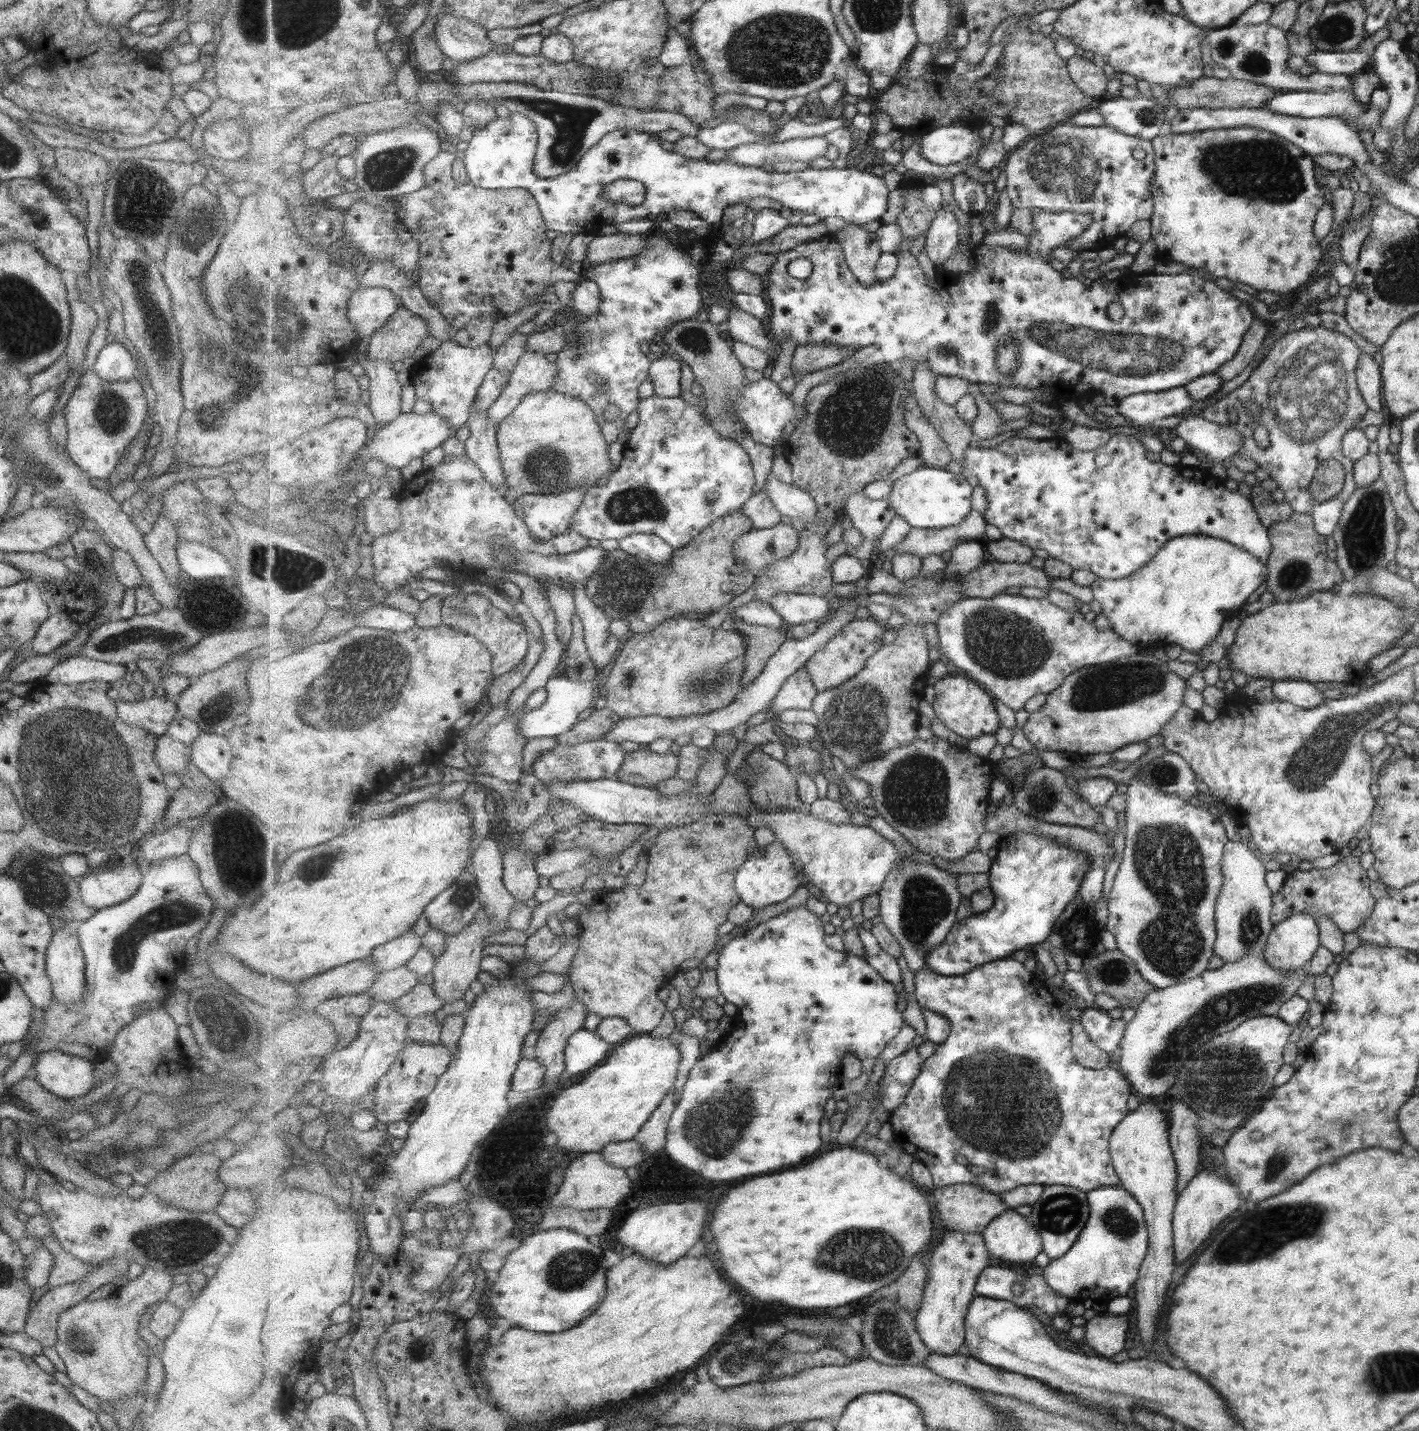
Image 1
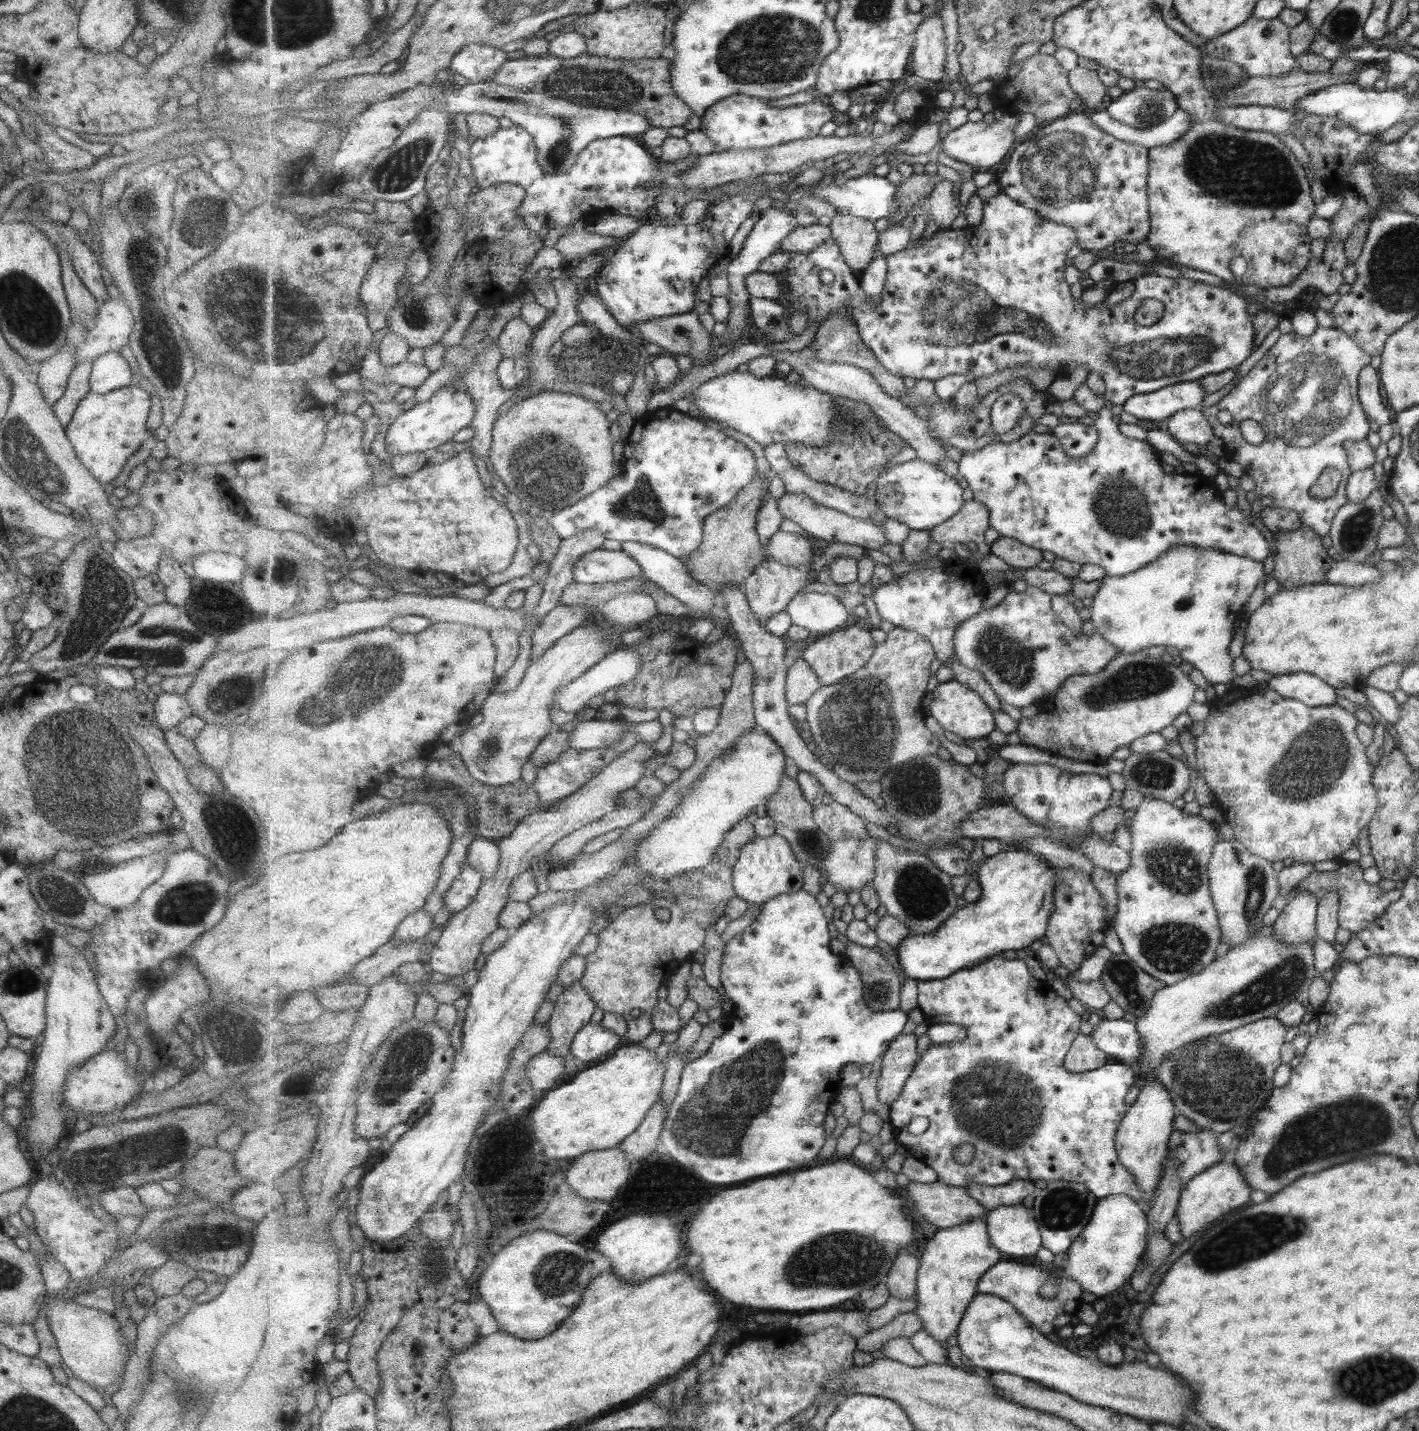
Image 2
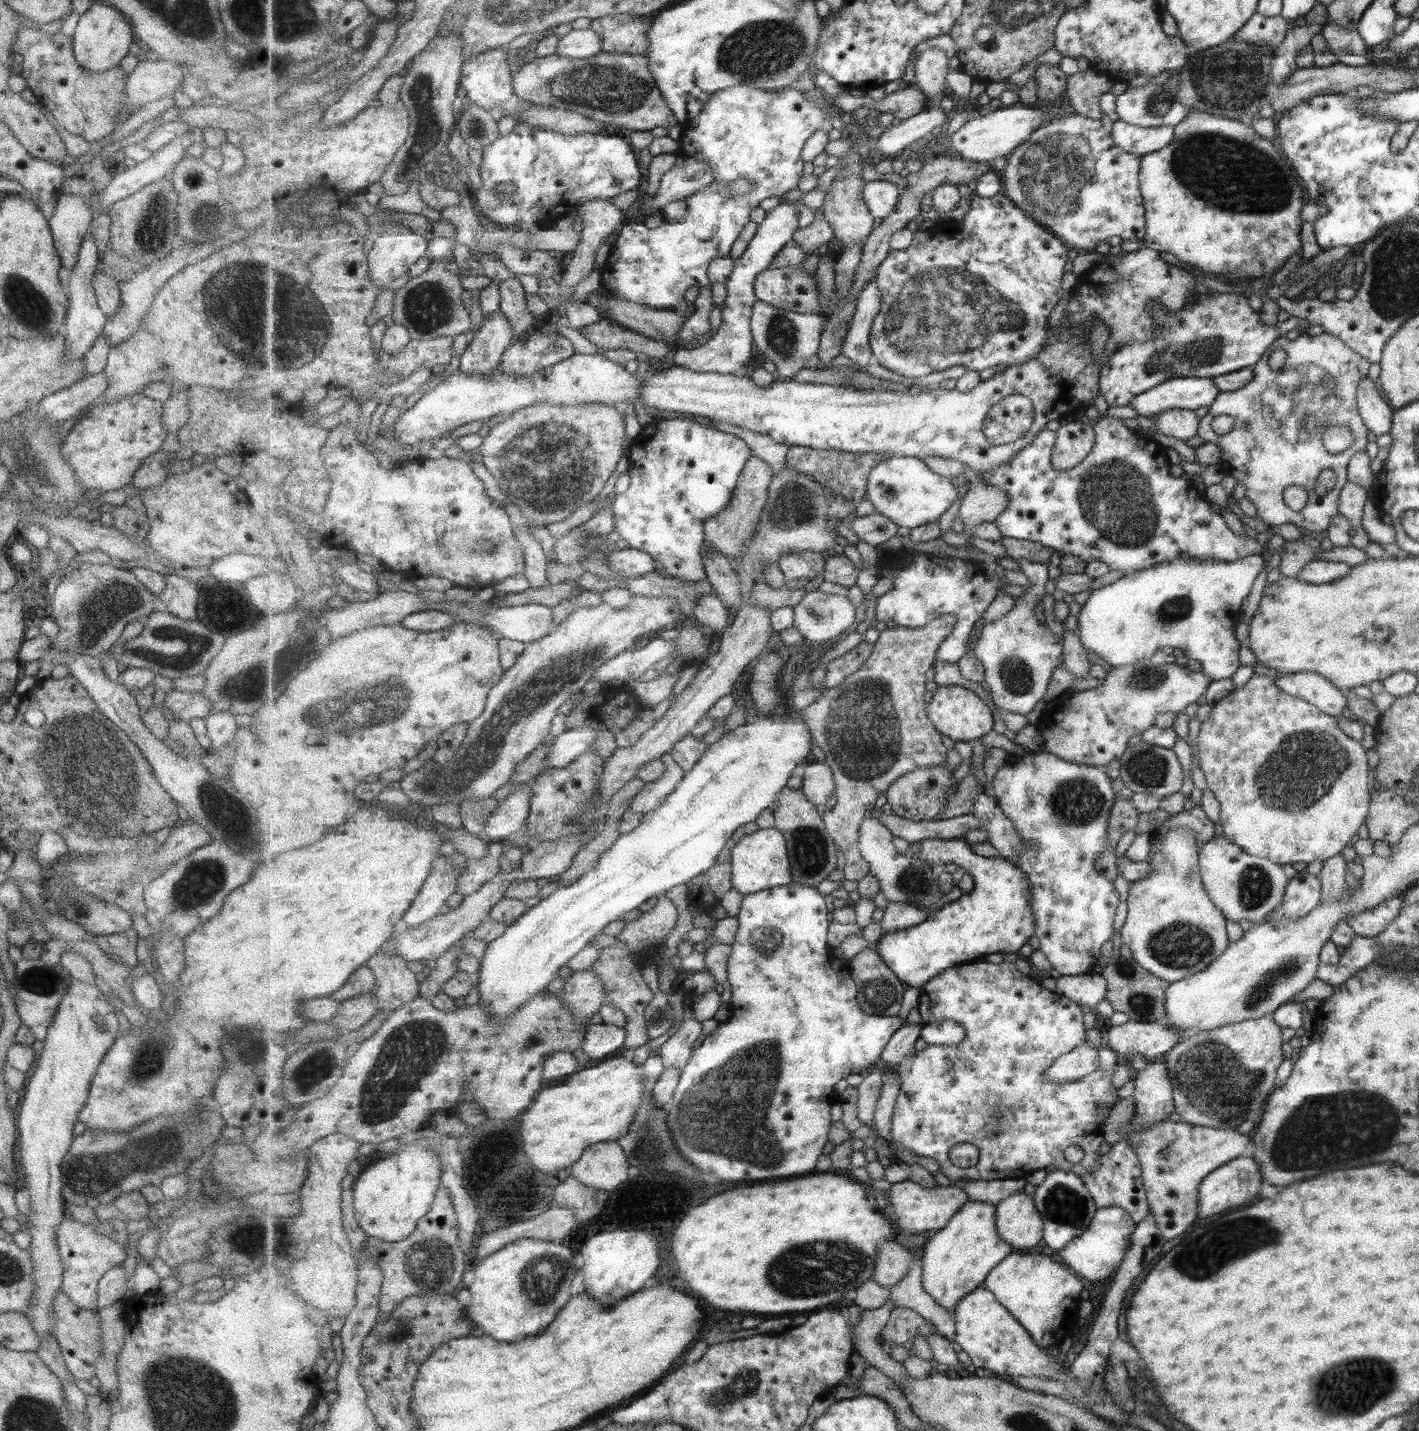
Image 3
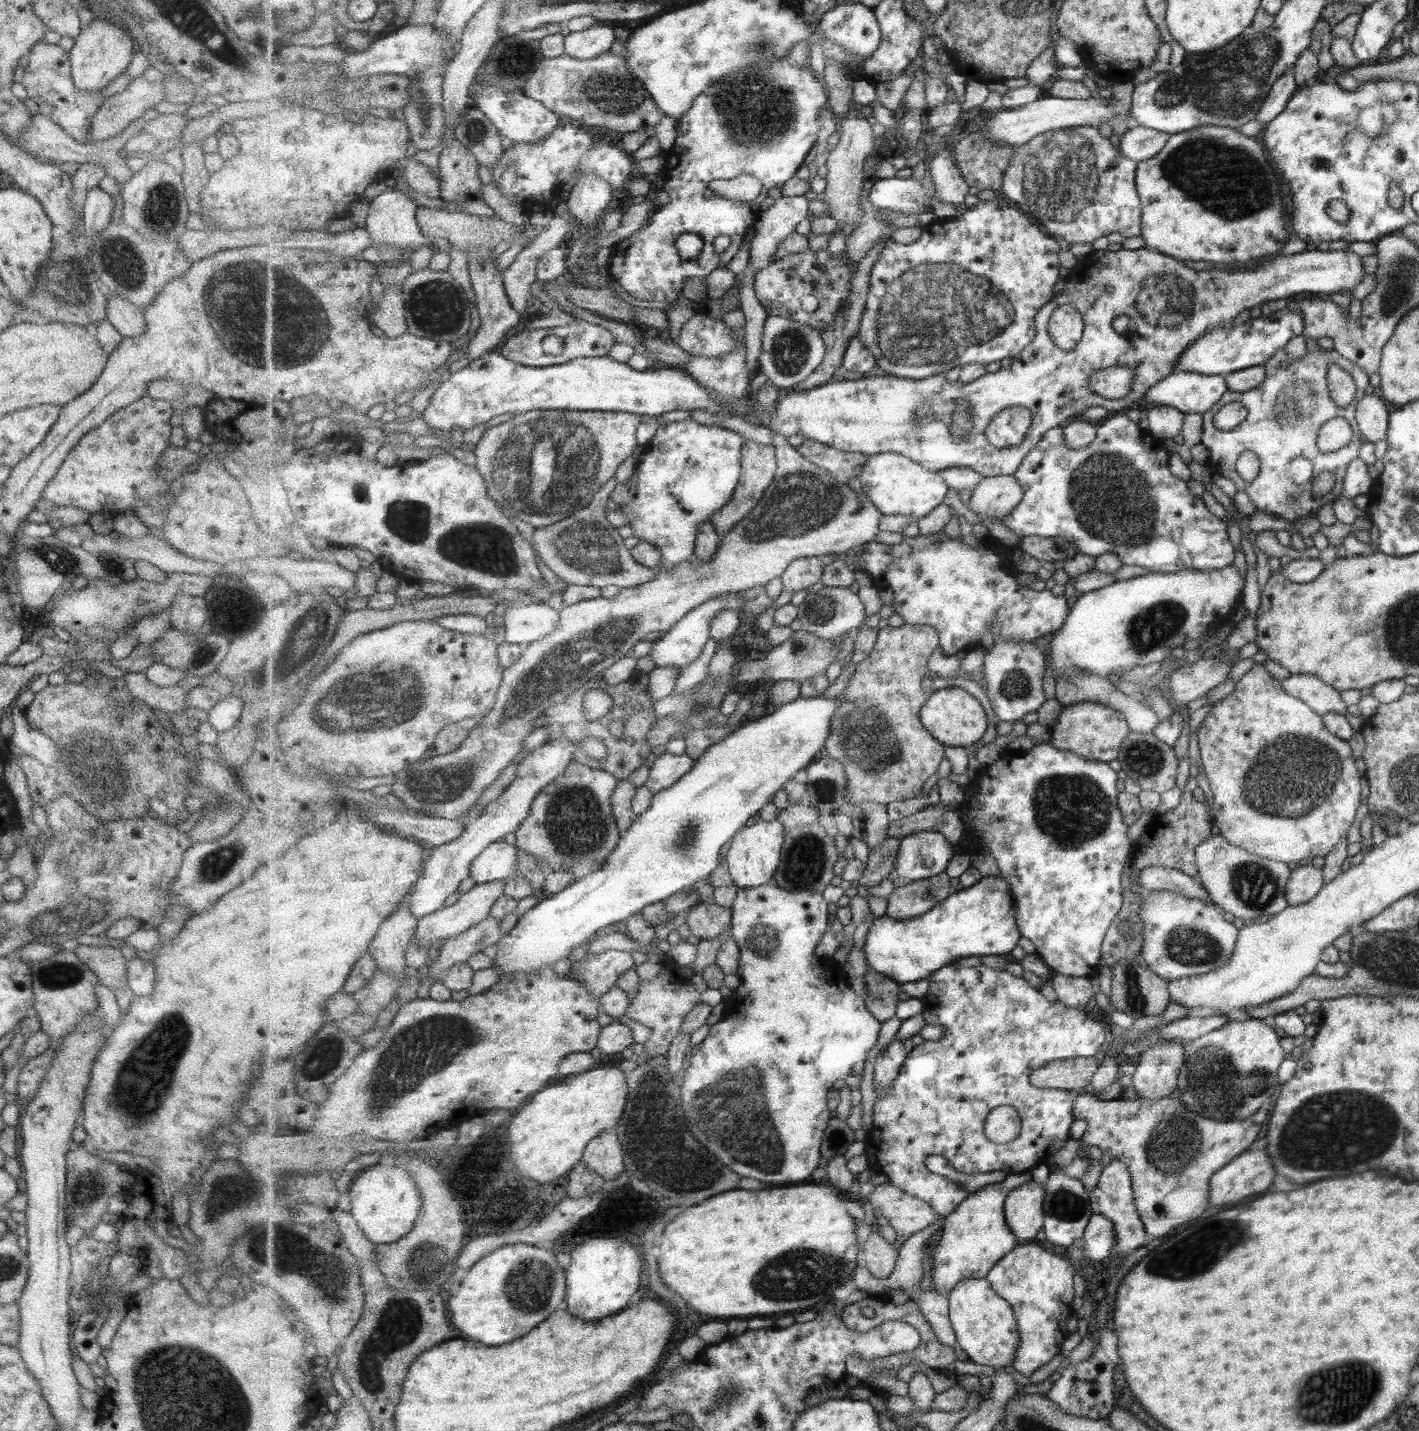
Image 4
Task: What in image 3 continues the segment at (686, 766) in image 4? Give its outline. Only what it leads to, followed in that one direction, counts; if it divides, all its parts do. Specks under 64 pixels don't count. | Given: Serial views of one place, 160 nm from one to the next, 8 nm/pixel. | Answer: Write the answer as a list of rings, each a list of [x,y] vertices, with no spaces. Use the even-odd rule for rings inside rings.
[[[672,753],[664,754],[660,759],[666,762],[666,773],[657,782],[649,782],[630,802],[630,810],[640,814],[642,821],[647,813],[652,813],[668,799],[670,794],[677,790],[678,784],[686,775],[681,766],[675,762]]]

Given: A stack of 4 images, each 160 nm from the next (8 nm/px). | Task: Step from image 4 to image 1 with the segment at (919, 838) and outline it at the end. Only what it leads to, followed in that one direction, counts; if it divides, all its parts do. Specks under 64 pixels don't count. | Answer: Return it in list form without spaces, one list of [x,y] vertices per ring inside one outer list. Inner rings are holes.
[[[1021,830],[1000,839],[993,859],[989,874],[996,905],[989,912],[973,913],[959,920],[948,940],[931,952],[927,967],[937,974],[961,976],[985,963],[1012,958],[1028,946],[1049,940],[1055,922],[1075,898],[1093,863],[1083,851],[1070,849],[1056,838]]]

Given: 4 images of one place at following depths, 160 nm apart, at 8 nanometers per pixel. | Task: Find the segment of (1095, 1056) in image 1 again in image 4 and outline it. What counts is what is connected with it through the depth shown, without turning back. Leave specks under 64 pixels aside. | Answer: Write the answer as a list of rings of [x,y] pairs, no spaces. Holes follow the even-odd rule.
[[[1094,1056],[1055,1060],[1032,1074],[1032,1086],[1077,1093],[1090,1083],[1098,1064]]]

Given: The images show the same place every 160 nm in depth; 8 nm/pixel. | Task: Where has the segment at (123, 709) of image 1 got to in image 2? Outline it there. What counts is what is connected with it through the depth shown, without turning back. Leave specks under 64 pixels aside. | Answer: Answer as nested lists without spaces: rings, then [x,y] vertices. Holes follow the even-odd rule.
[[[161,693],[153,704],[153,719],[156,726],[165,732],[184,718],[192,715],[184,695]]]

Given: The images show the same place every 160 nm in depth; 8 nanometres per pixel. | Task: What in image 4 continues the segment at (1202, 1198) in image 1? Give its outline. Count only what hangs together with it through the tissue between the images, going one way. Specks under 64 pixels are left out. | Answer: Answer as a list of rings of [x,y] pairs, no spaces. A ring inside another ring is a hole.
[[[1247,1149],[1209,1177],[1208,1204],[1233,1204],[1251,1194],[1259,1194],[1271,1186],[1275,1173],[1265,1150]]]

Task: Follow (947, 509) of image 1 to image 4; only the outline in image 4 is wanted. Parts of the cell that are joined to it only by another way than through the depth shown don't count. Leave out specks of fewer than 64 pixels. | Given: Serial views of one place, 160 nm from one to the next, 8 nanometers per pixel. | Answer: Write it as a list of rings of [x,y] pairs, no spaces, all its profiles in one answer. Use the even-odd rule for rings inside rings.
[[[887,452],[871,456],[859,476],[863,492],[884,515],[912,516],[917,521],[929,516],[945,502],[950,486],[938,471],[932,471],[903,454]]]

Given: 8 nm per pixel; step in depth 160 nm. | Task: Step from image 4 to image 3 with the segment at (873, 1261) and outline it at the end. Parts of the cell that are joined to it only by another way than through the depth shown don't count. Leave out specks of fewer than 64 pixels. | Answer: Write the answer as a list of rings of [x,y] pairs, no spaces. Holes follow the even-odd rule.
[[[887,1240],[880,1248],[874,1280],[891,1289],[912,1271],[913,1254],[895,1240]]]

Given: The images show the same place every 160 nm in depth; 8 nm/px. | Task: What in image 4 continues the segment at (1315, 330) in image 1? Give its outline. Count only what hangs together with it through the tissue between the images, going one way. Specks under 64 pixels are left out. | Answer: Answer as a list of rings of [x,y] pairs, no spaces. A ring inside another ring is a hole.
[[[1277,350],[1267,360],[1263,380],[1255,388],[1242,393],[1225,392],[1217,402],[1216,407],[1225,406],[1230,402],[1240,402],[1246,410],[1246,417],[1233,430],[1221,432],[1212,423],[1214,409],[1202,413],[1202,433],[1200,443],[1209,451],[1208,462],[1205,464],[1213,475],[1223,476],[1231,480],[1237,491],[1245,492],[1253,503],[1256,512],[1270,514],[1273,517],[1288,520],[1289,522],[1301,517],[1316,517],[1318,510],[1327,503],[1334,501],[1343,489],[1346,469],[1358,457],[1361,448],[1361,436],[1355,424],[1355,404],[1364,395],[1367,386],[1367,373],[1354,362],[1349,362],[1344,355],[1331,350],[1312,352],[1307,350],[1300,359],[1291,359],[1287,366],[1287,352]],[[1334,364],[1348,372],[1354,380],[1356,391],[1353,400],[1345,406],[1335,404],[1329,396],[1327,388],[1327,369]],[[1330,418],[1344,418],[1353,431],[1352,439],[1347,446],[1340,448],[1335,453],[1322,453],[1316,447],[1317,430],[1323,422]],[[1251,450],[1259,458],[1257,476],[1251,482],[1245,482],[1235,472],[1235,460],[1241,451]],[[1301,457],[1312,464],[1312,475],[1307,482],[1295,484],[1289,478],[1290,462]],[[1327,470],[1336,478],[1334,487],[1323,495],[1315,498],[1311,496],[1311,481],[1319,472]],[[1290,496],[1298,496],[1297,504],[1293,504]]]

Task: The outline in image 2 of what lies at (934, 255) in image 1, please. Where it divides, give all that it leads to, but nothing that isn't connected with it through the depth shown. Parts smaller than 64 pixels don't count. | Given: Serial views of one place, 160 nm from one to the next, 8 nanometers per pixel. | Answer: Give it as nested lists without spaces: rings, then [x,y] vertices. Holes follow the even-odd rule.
[[[942,179],[937,181],[929,198],[929,214],[933,222],[938,226],[937,231],[947,231],[953,226],[953,222],[959,218],[959,200],[953,196],[955,186],[951,180]]]

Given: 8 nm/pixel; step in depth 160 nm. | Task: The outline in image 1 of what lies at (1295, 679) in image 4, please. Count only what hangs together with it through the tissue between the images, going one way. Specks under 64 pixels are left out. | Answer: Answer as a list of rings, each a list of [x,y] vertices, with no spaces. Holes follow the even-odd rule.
[[[1273,681],[1271,692],[1274,698],[1303,710],[1313,708],[1325,699],[1314,684],[1305,681]]]

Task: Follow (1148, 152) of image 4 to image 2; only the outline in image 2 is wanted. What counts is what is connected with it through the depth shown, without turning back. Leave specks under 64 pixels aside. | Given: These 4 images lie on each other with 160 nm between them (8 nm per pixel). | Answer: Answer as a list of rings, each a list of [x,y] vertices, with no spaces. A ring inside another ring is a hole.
[[[1178,107],[1172,117],[1162,124],[1149,129],[1135,129],[1121,124],[1109,116],[1105,109],[1098,108],[1088,111],[1089,118],[1101,131],[1112,135],[1113,138],[1125,142],[1125,144],[1137,144],[1145,150],[1155,149],[1157,146],[1165,146],[1183,137],[1189,131],[1191,116]]]

